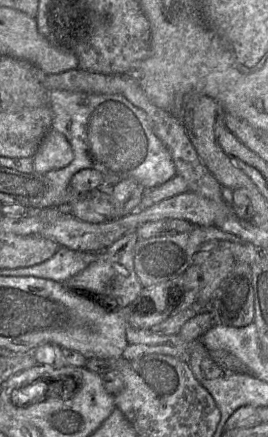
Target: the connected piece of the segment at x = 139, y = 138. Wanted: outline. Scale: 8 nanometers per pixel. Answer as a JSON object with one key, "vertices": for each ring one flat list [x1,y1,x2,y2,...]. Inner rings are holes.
{"vertices":[[51,91,49,107,53,113,51,129,63,134,70,143,74,159,66,167,44,174,55,185,67,188,73,175,83,169,99,171,108,185,124,179,133,179,145,189,164,184,177,173,170,153,154,134,146,114,131,104,122,94,94,95,83,92]]}

